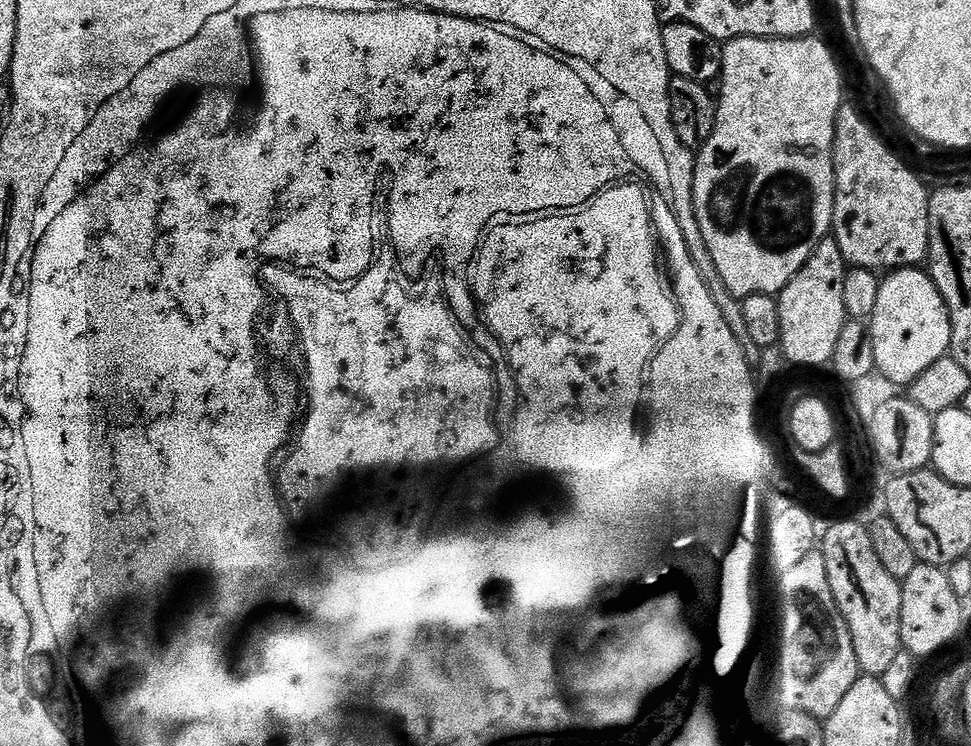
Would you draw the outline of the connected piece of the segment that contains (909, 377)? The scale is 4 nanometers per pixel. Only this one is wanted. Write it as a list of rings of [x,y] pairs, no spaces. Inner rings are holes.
[[[920,266],[898,268],[881,279],[870,327],[876,367],[892,384],[913,384],[938,358],[949,355],[952,346],[952,315],[931,275]]]

